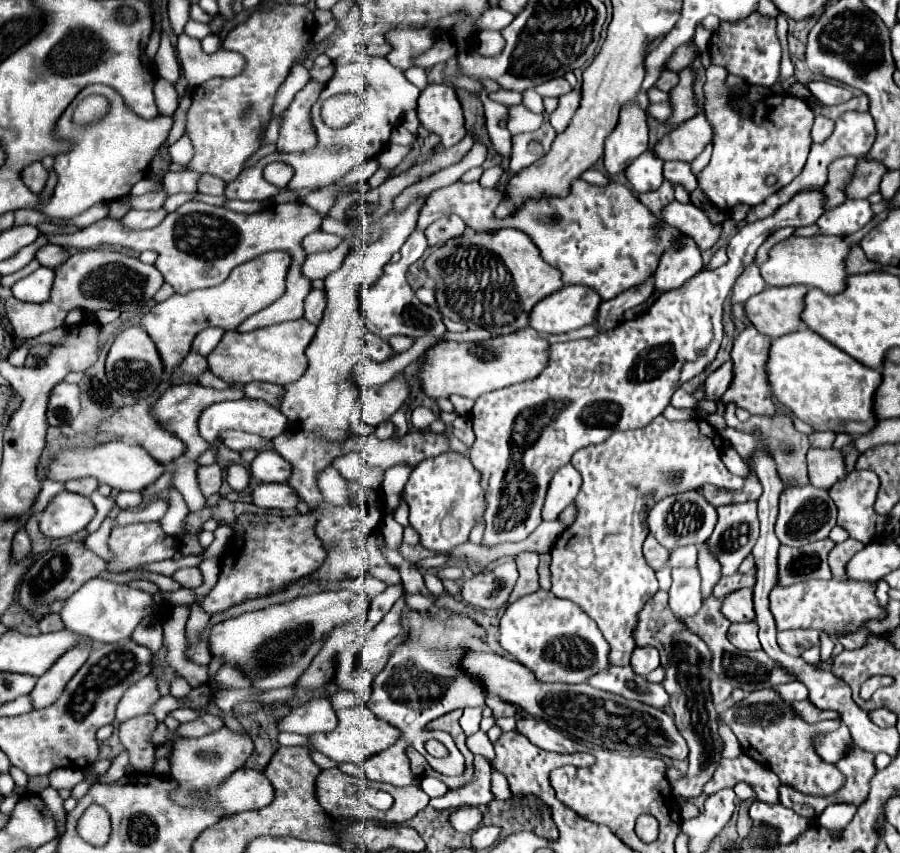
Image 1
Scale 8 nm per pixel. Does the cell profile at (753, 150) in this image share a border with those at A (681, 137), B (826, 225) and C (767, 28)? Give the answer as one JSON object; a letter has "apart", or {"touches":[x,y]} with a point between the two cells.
{"A":{"touches":[712,126]},"B":"apart","C":{"touches":[721,66]}}

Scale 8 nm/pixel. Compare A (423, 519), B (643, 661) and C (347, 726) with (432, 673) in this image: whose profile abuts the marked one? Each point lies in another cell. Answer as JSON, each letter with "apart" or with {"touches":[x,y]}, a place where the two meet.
{"A":"apart","B":"apart","C":{"touches":[390,725]}}

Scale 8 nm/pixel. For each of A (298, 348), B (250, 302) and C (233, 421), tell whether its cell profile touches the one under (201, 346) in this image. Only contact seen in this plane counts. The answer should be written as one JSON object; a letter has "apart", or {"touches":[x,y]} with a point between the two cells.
{"A":{"touches":[217,343]},"B":{"touches":[204,329]},"C":"apart"}

